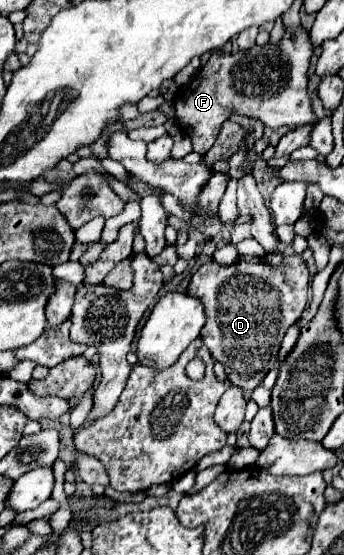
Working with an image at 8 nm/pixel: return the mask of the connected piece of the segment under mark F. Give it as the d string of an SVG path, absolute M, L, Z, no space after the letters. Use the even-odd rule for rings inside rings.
M303 28L295 34L285 32L279 44L269 44L265 48L253 46L251 50L237 54L213 52L201 72L189 84L181 86L173 98L177 122L191 138L193 150L205 156L205 152L213 146L221 124L231 116L231 112L259 118L271 128L279 128L283 124L293 128L317 124L319 118L313 112L311 98L307 94L309 58L311 42L307 38L307 30Z

